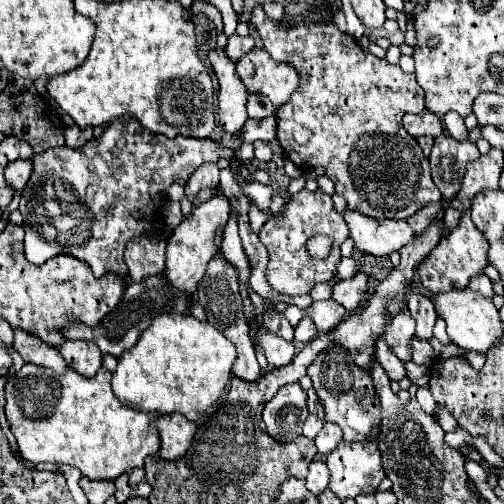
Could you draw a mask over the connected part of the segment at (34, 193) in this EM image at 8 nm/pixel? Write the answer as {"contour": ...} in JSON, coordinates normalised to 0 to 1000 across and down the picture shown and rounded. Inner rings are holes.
{"contour":[[[236,234],[220,238],[200,266],[200,274],[173,282],[165,294],[101,294],[81,306],[65,310],[69,337],[46,373],[46,389],[38,401],[38,421],[46,425],[46,452],[50,452],[50,512],[62,524],[85,524],[89,516],[113,508],[113,504],[137,504],[169,520],[192,552],[208,548],[212,540],[224,540],[240,552],[256,548],[256,532],[248,524],[248,484],[284,468],[284,464],[308,464],[323,452],[323,429],[319,413],[331,397],[331,373],[339,365],[367,365],[375,349],[403,325],[403,321],[431,321],[435,313],[454,313],[462,298],[435,294],[431,282],[407,274],[367,274],[347,270],[331,274],[323,266],[296,262],[284,254],[268,234],[260,234],[252,246],[240,246]],[[113,353],[125,361],[125,381],[133,381],[133,401],[117,397],[109,385],[109,361]],[[300,413],[308,417],[308,433],[292,433]]]}

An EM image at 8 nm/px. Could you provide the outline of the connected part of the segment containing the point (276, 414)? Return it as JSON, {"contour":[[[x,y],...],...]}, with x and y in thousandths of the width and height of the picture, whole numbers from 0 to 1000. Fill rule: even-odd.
{"contour":[[[593,758],[558,766],[522,810],[522,837],[546,873],[585,873],[597,865],[601,837],[613,825],[609,778]]]}

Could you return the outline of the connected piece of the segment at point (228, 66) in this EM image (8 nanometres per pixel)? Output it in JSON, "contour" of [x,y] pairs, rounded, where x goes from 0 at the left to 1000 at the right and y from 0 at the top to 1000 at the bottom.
{"contour":[[[427,91],[411,107],[423,143],[435,159],[435,218],[431,234],[442,258],[466,274],[482,274],[482,250],[490,242],[490,194],[494,183],[486,167],[474,159],[474,147],[466,139],[466,123],[454,119],[446,95]]]}

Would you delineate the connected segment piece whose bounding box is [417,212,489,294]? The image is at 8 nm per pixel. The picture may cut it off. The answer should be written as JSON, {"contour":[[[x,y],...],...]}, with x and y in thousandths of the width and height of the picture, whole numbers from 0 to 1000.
{"contour":[[[919,421],[907,452],[899,452],[887,468],[879,468],[871,476],[871,488],[855,496],[855,504],[847,508],[847,516],[839,516],[827,532],[835,563],[855,579],[891,579],[899,571],[915,575],[927,571],[931,556],[946,544],[958,544],[958,532],[966,528],[966,476],[962,468],[942,452],[942,444],[935,440],[931,421]]]}

